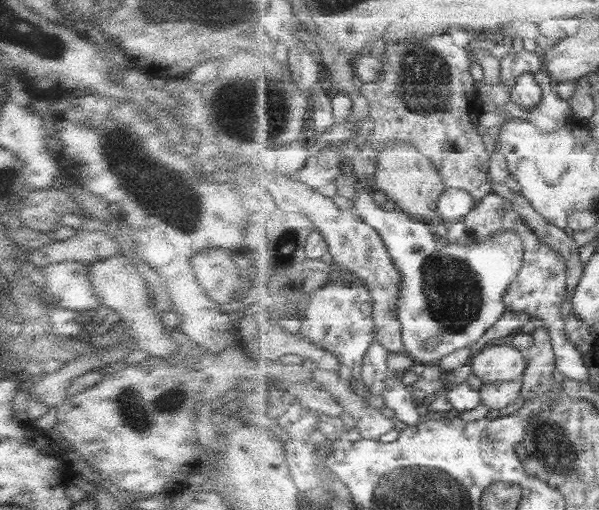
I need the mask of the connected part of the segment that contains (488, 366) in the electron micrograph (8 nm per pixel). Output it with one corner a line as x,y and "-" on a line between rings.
512,344
489,346
471,359
471,373
483,384
521,381
526,367
525,352

